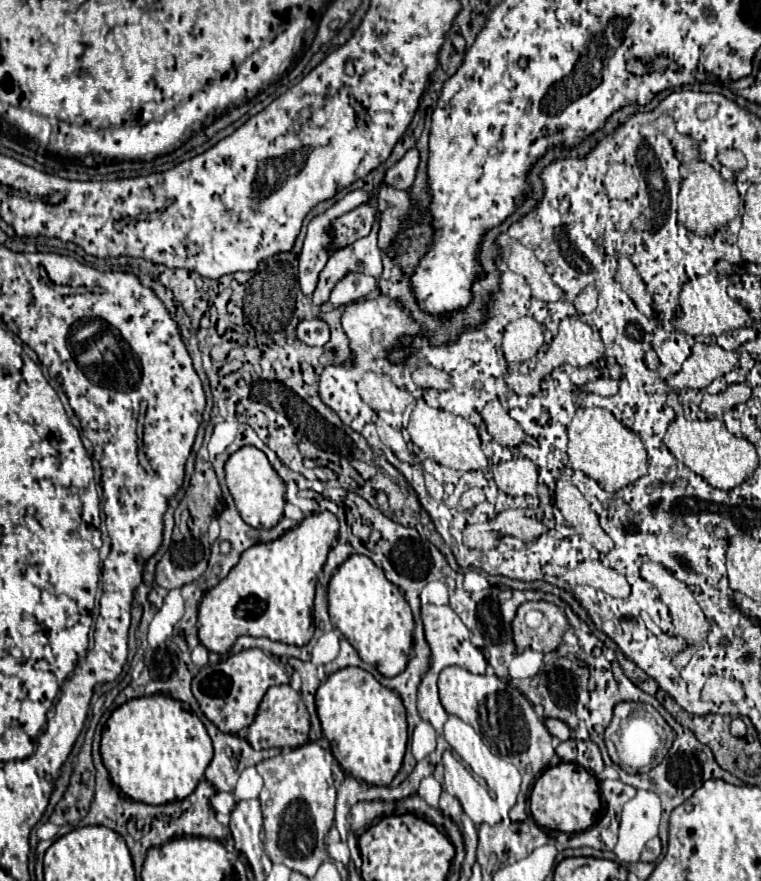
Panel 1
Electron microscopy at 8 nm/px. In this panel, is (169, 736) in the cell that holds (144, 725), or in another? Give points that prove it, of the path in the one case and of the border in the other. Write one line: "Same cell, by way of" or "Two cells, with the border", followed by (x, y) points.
Same cell, by way of (154, 736), (160, 740)

